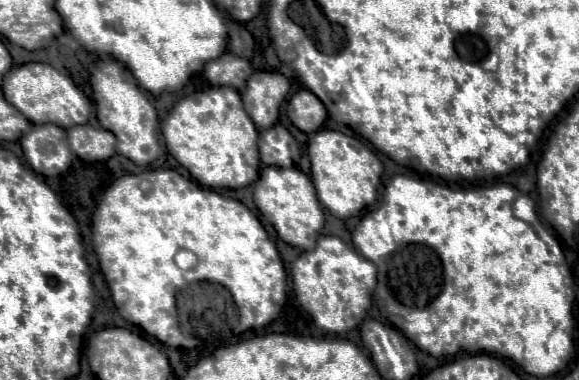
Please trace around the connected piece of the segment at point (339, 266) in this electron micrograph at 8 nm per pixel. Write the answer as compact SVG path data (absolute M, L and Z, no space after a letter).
M319 237L313 251L299 255L291 265L291 277L293 277L293 291L299 301L299 305L311 315L313 323L329 333L347 333L355 329L363 319L367 309L371 307L371 293L375 289L375 265L369 259L363 259L357 251L347 247L337 237Z

